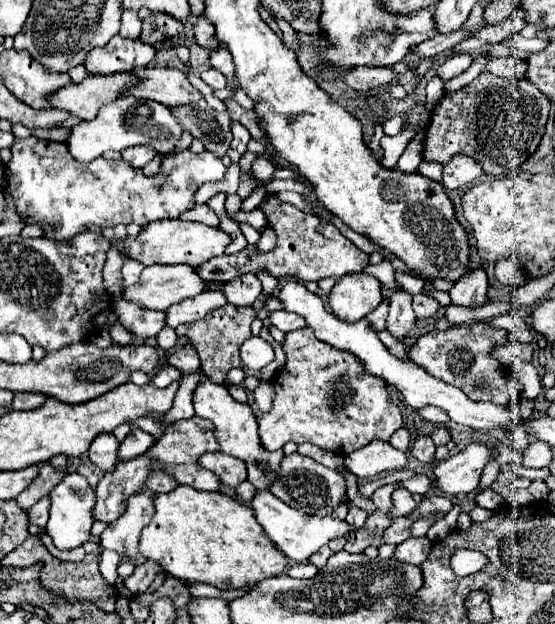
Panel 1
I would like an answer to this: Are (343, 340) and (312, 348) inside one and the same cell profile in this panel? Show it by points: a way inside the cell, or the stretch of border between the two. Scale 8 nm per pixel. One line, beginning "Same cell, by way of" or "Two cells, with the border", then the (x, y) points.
Two cells, with the border (306, 325), (314, 330), (314, 335), (322, 343), (329, 344), (336, 351), (343, 351), (348, 355), (353, 355), (354, 359), (358, 359), (360, 363)

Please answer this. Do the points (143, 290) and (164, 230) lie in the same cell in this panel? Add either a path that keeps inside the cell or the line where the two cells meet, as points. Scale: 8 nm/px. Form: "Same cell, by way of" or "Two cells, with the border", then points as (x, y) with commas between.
Two cells, with the border (146, 267), (155, 264), (188, 264), (189, 266), (195, 267)

